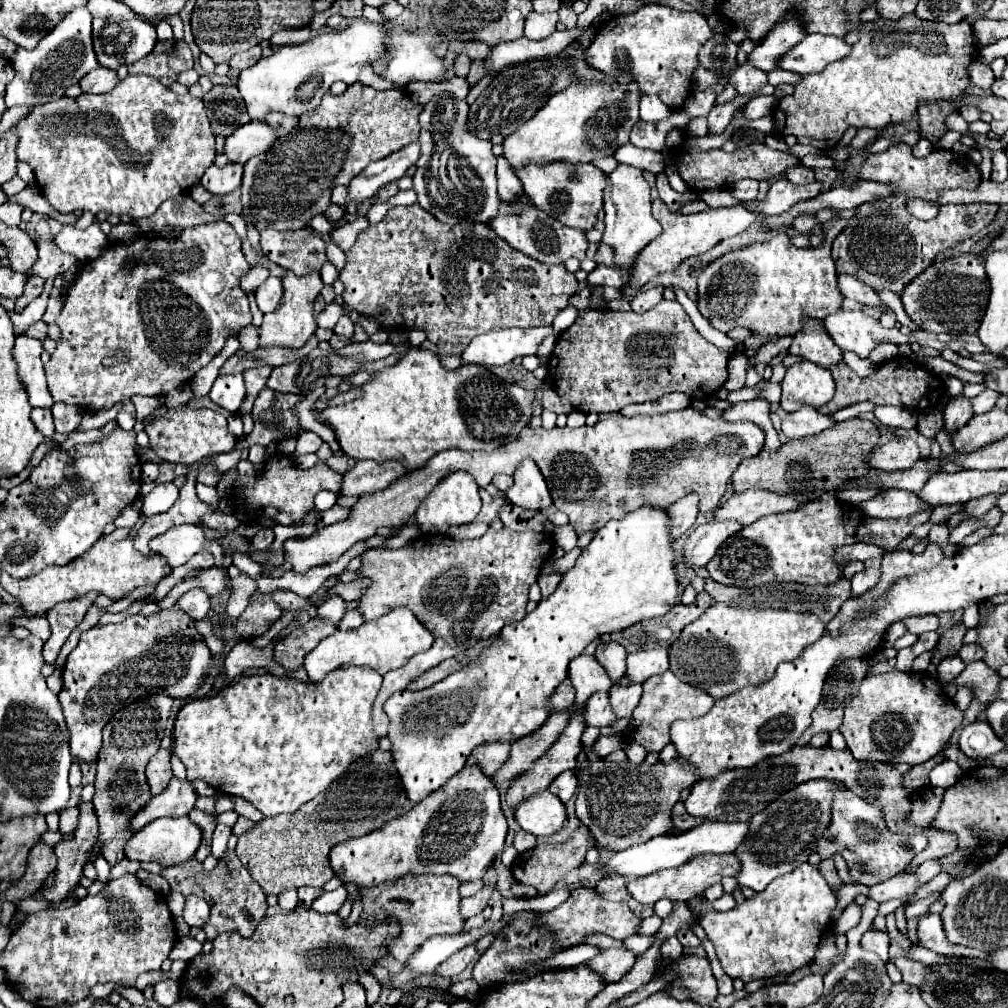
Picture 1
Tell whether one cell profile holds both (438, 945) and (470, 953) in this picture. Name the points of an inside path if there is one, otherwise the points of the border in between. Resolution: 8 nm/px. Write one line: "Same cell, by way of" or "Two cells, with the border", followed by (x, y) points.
Two cells, with the border (436, 974), (437, 968), (445, 960), (453, 957), (453, 954), (464, 950), (467, 946), (476, 944)

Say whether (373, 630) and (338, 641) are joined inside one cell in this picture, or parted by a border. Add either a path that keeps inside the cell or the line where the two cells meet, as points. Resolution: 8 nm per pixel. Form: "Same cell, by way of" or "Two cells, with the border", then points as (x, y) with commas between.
Same cell, by way of (352, 640)

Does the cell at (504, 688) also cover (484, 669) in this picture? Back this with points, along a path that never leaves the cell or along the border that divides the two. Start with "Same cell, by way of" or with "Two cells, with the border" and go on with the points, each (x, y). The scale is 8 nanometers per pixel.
Same cell, by way of (491, 673)

